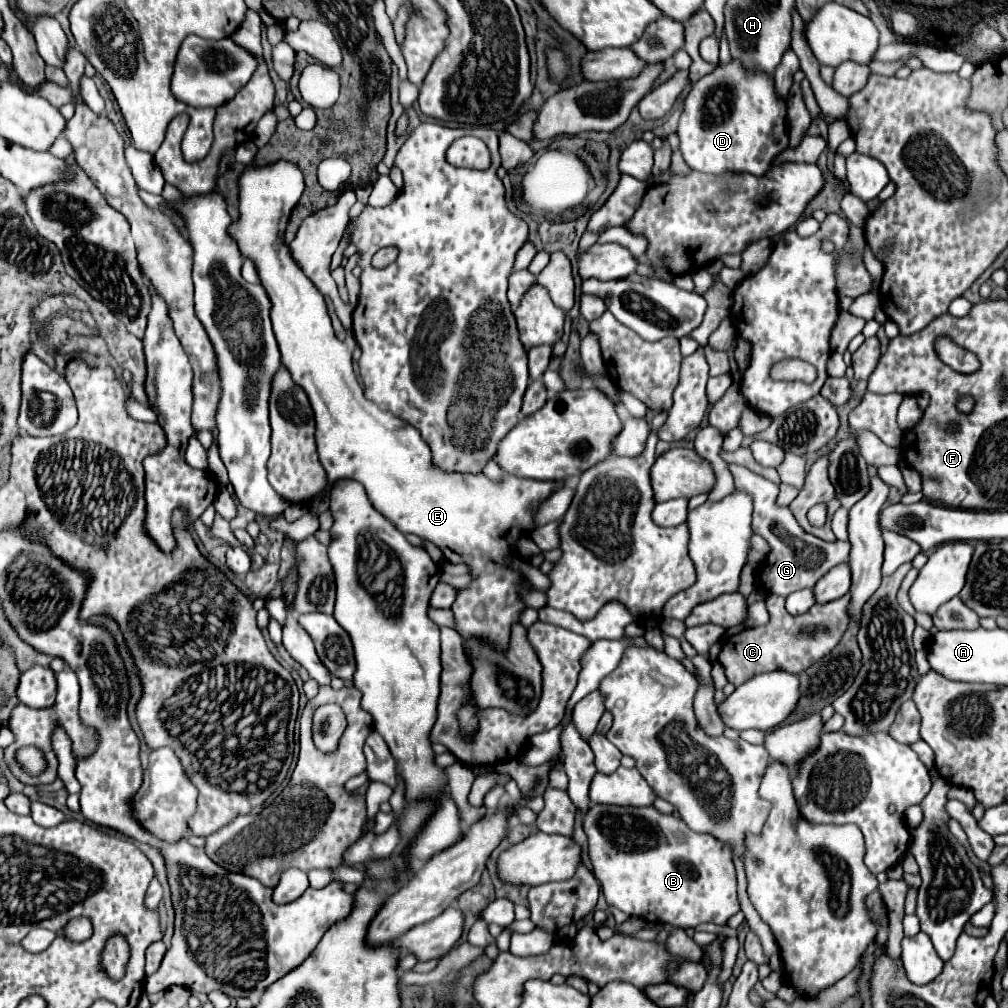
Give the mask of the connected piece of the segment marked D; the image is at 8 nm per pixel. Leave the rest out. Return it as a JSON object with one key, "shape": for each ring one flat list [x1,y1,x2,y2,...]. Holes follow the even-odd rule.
{"shape":[[730,61,726,67,716,67,710,75,702,77,684,101,684,111,678,125,680,137,680,151,686,163,700,173,722,175,724,171,742,171,762,177,768,169,772,159,788,147,788,133,786,133,786,103,774,95,774,79,764,77,762,73,746,73,738,61],[714,95,728,95,724,105,710,107,708,101]]}

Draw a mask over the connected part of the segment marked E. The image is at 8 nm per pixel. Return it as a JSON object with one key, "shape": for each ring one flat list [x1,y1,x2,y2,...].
{"shape":[[280,161,274,167,254,169,248,167,240,177,240,221,230,225,232,237,238,241,238,247,246,259,252,259,258,267,260,281,272,301,272,325,274,335,282,353,282,363,292,373,292,379,306,391,314,415,316,415,316,429,318,429,318,455,320,463,328,473,330,483,338,479,354,479,364,485,370,503,388,517,400,531,414,533,422,539,430,539,436,543,444,557,450,563,466,563,476,577,470,587,460,589,456,603,452,605,456,617,456,631,462,637,476,635,492,641,498,649,508,645,510,625,518,621,524,603,516,595,516,583,522,579,520,573,512,571,512,567,504,561,506,555,516,555,516,541,520,535,532,529,532,509,540,499,546,499,556,485,560,483,536,483,536,479,520,479,506,475,504,481,494,483,486,475,470,475,470,473,442,473,432,467,430,461,430,447,420,437,418,429,410,427,408,423,388,415,386,411,378,409,364,397,364,391,356,379,353,370,352,356,358,346,353,331,347,332,344,341,338,341,326,311,324,297,312,285,312,281,296,267,294,259,290,257,290,249,286,247,280,236,284,235,290,209,298,203,304,191,304,177,302,171,288,163]]}

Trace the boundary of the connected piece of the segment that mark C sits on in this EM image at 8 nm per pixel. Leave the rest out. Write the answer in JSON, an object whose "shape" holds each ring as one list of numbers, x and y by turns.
{"shape":[[846,593,844,597,840,597,836,601,828,601,822,605,816,603,802,615,790,615,784,607,784,597,768,595,766,607,774,609,774,617,770,619,770,623,764,627,742,629,740,633,732,635,724,643,724,647,718,655,718,661,726,669,728,681,734,685,742,685,758,673,778,671,778,669,800,675,812,663,816,663,818,659,828,655,838,645,838,641,842,639,842,635,850,623,848,621,848,603,850,603,850,593]]}

